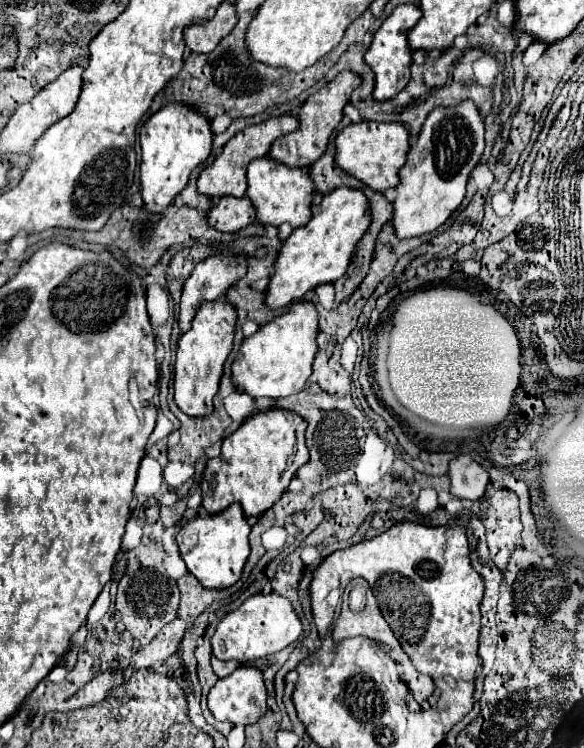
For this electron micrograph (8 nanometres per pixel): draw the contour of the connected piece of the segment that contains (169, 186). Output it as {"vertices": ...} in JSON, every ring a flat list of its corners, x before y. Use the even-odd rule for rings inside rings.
{"vertices":[[169,103,143,123,139,131,139,143,143,151,141,189,143,189,145,209,151,213,155,211,161,213,187,185,191,171,197,165,205,163,207,157,211,155,211,143,213,143,211,121,209,117,205,117,205,113,197,111,197,107,193,105]]}

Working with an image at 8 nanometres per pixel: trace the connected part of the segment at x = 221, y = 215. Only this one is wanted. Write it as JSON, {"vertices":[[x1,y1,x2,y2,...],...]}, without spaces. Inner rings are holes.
{"vertices":[[221,197,209,211,209,225,219,231,239,231,255,221,255,205,247,197]]}

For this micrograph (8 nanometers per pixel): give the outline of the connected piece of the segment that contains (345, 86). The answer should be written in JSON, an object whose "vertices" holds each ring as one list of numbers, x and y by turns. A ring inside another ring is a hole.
{"vertices":[[341,71,331,83,327,83,325,87,321,87,317,93,309,95,309,99,305,101,301,113,299,113,299,129,293,133,287,133,283,137,279,137,269,151,269,157,273,157,275,161,281,161,285,165,297,165,297,167,309,167,313,165,313,161,317,161,329,143,331,133,335,131,335,127,339,125,341,117,343,117,343,109,349,103,351,93,361,85,361,77,353,71]]}

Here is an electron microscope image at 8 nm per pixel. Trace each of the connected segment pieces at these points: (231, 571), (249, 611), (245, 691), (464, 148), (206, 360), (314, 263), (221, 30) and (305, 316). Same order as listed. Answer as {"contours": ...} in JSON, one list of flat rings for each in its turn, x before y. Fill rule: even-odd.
{"contours":[[[233,503,217,515,201,513,189,523,185,523,177,533,177,545,183,561,187,563,189,573,193,573,201,581,201,585,211,589,223,589,231,587,241,577,245,561,251,553,249,531,251,525,247,523,243,507,239,503]],[[257,593,249,597,241,607,237,607,235,611,227,613,221,619,211,639,211,645,213,645,213,655,219,657,221,661,235,659,239,663,249,663,253,659,279,653,287,645,295,643,301,635,303,635,303,625,291,601,287,601,277,593,269,593,269,595]],[[241,665,229,677,219,679,207,695,209,711,217,721,229,721,231,725,251,725,267,711,267,689,263,673,257,667]],[[471,99,461,101,455,107,435,107,427,115,417,141,411,145,407,153,407,163,401,169,401,181,397,185,397,199,393,201,393,209,395,209,393,225,397,237,405,239,405,237,419,237,419,235,433,233,451,217,453,211,461,207,465,199,467,179,471,171,479,165,483,149,485,149,485,117,481,115,479,107]],[[227,299,205,301,193,319,187,333,179,337,177,373,175,373,175,403,191,417,213,413,213,397,217,395,223,377,223,365,233,349,233,335,237,325,237,311]],[[341,187,327,193,319,205,311,207,313,215,307,225,297,227,287,241,283,243,275,273,267,287,267,307,281,309,297,299,301,299,309,289,315,289,321,283,333,283,345,275,349,261,357,249,361,237,369,231,371,209,369,199,361,189]],[[223,1,213,19,201,25,191,25,185,29,183,37,187,47,197,53,211,53,215,45,237,25,235,5,231,1]],[[297,301,283,315,265,323,257,333,247,337,233,361,233,383,237,389,249,393,251,397,287,397,299,393,309,375,311,365,317,355,317,335,319,335,319,313,313,303]]]}

